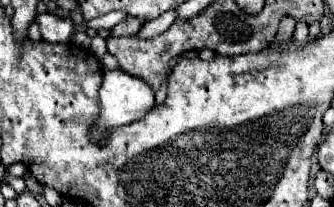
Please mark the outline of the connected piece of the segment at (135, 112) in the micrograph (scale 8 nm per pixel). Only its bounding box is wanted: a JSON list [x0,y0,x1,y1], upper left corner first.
[93,68,155,136]

